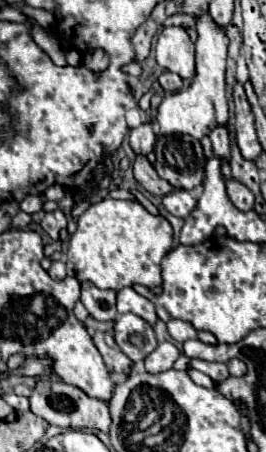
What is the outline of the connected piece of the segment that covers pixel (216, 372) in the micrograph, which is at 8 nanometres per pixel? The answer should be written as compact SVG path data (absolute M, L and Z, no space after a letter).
M191 359L191 367L209 375L215 383L221 383L223 379L229 377L227 367L223 363L209 363L209 361L203 361L203 359Z

